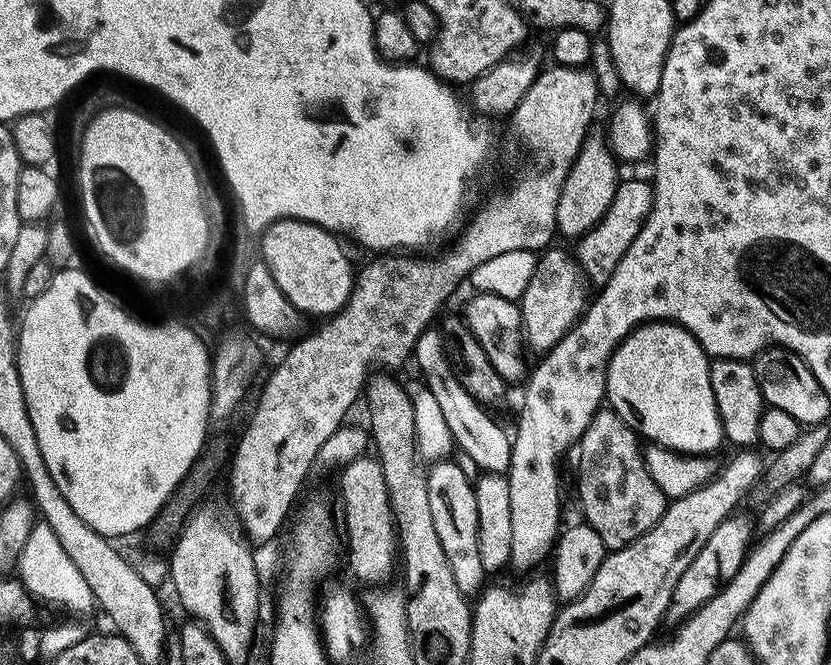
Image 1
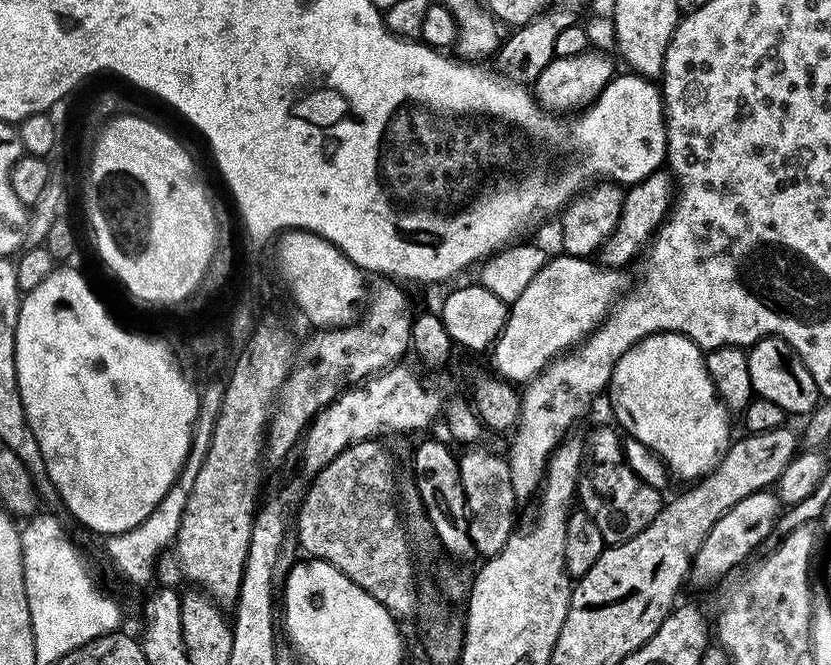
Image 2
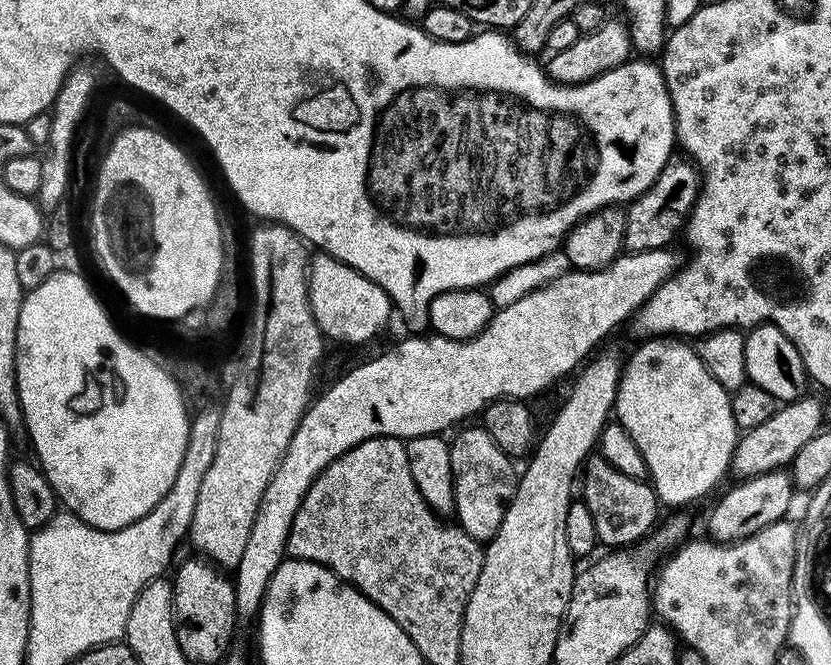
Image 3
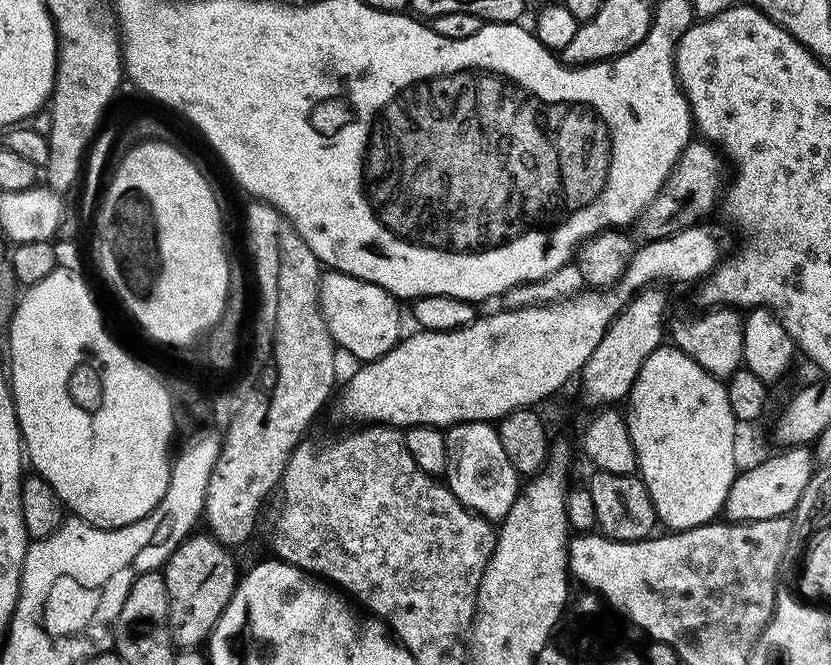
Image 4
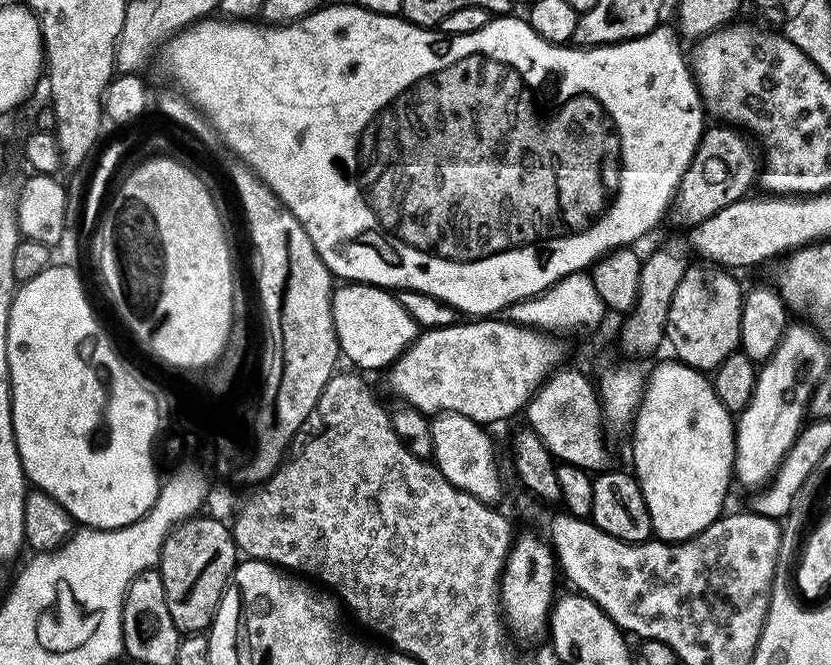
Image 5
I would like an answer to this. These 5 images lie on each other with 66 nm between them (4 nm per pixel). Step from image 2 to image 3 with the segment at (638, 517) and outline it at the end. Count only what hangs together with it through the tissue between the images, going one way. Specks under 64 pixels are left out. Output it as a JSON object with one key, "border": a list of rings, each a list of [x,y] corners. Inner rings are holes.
{"border":[[[608,462],[603,463],[587,465],[582,476],[582,488],[584,484],[582,503],[590,510],[594,518],[597,541],[601,545],[609,544],[612,547],[609,549],[620,550],[623,549],[620,548],[623,544],[632,544],[640,539],[643,541],[653,531],[657,523],[658,497],[645,481],[644,485],[642,481],[620,472],[624,470],[619,467]]]}

